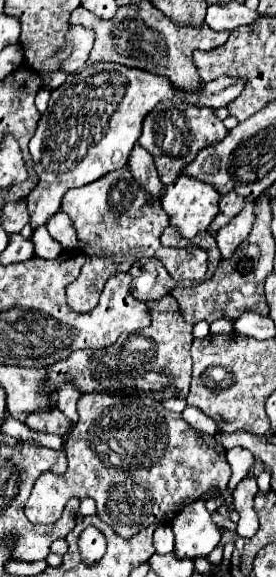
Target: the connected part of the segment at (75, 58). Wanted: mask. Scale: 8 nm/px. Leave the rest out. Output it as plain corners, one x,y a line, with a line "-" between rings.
73,25
73,27
69,29
69,33
67,33
67,41
69,41
69,45
71,45
73,51
71,51
69,59
63,63
61,69
67,71
67,73
75,73
75,71
79,71
79,69
87,63
89,51
91,51
93,41
95,41
95,35
93,35
93,31
87,29
87,27

